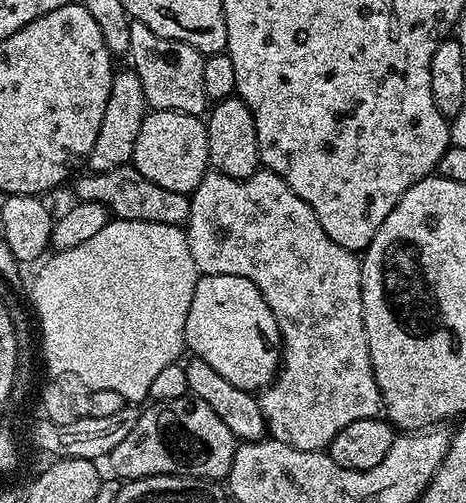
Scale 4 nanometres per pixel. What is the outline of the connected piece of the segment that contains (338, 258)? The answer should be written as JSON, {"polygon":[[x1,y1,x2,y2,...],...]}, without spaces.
{"polygon":[[261,169,245,179,235,179,229,175,223,175,221,171,209,170,202,181,192,190,190,196,190,213,186,224,186,234,190,245,190,257,194,257,194,265,200,275,229,275,230,277,246,277,258,285,262,297,266,297,266,305,270,305,270,313,274,313,274,321,278,321,280,341,282,344,282,362,275,379,271,384,259,392,258,398,264,419,268,422,268,435,273,439,282,441,294,449,303,451,322,451,331,444,332,438,339,431,346,429,353,421,374,419,381,414,382,404,380,390,374,377,374,369,370,361,370,345,366,341,366,329,364,328,364,314,362,313,362,277,360,276,361,260,353,252,342,249,330,237,326,237,326,229,318,221,314,209,282,181,282,177,275,175,273,171]]}

